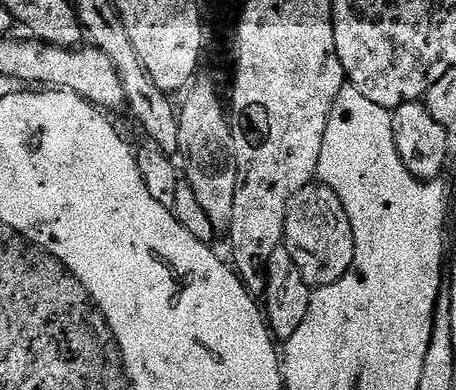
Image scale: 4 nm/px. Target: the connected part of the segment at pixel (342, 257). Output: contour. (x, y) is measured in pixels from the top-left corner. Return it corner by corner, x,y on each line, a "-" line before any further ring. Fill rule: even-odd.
312,184
301,188
301,192
293,196
287,205
283,246
309,287
328,286
349,272
355,255
353,228
341,200
328,186

